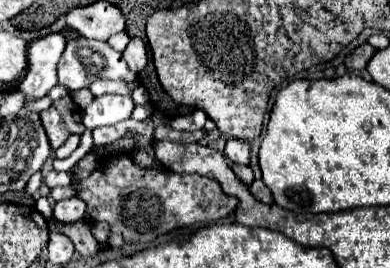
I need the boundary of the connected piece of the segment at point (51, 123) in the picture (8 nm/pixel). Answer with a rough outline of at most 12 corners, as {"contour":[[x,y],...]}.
{"contour":[[60,99],[40,113],[52,149],[82,131],[80,109]]}

